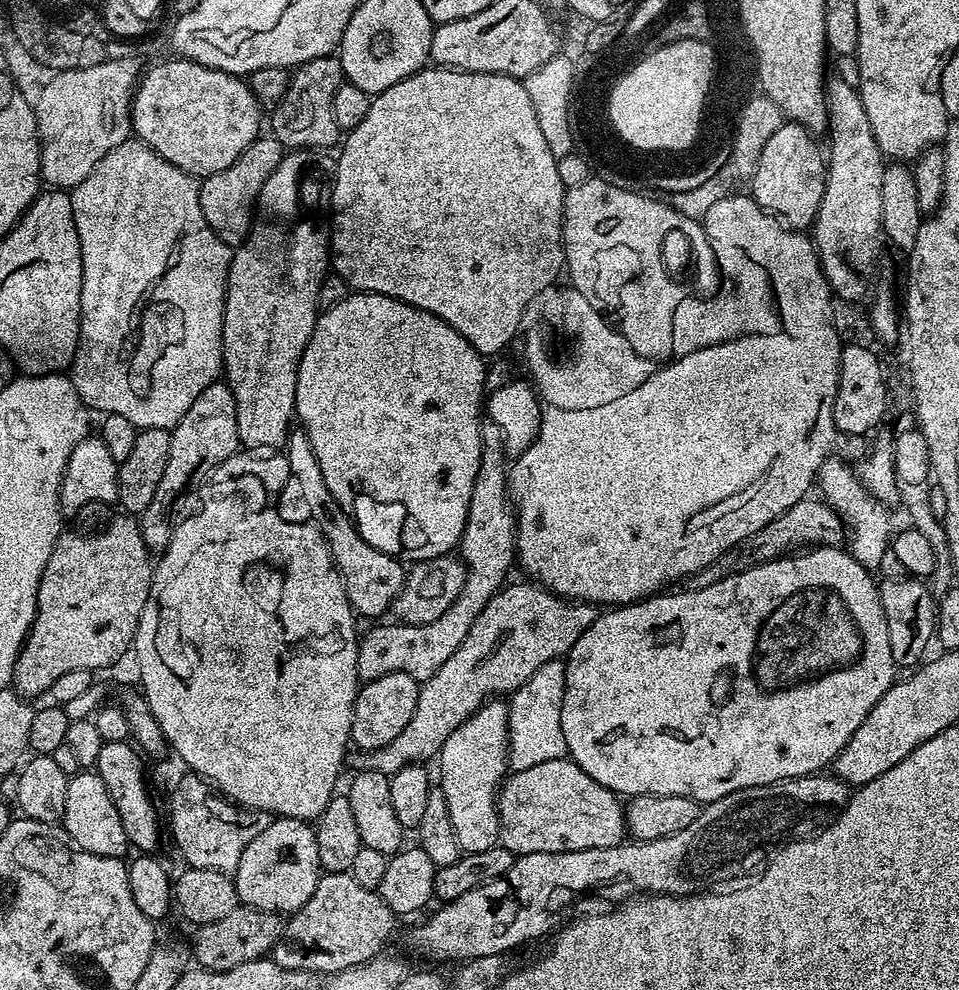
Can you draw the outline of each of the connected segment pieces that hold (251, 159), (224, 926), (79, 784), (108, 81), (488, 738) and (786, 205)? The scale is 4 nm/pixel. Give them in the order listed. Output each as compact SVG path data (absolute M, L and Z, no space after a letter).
M271 134L257 136L246 150L226 170L218 170L218 174L210 174L200 180L200 205L202 214L222 238L230 246L239 246L250 234L254 217L256 215L256 199L260 197L262 186L266 186L266 178L278 170L278 162L282 162L286 149L283 144L277 142L276 137Z
M237 906L230 910L230 914L226 914L226 918L218 918L218 922L201 924L195 929L196 941L191 941L190 944L195 963L212 972L225 972L242 962L267 957L278 938L282 938L285 923L285 917L281 913Z
M82 770L76 776L69 776L63 824L69 838L76 843L73 845L81 852L98 854L106 858L124 858L127 857L127 852L130 852L126 830L122 830L122 818L118 818L118 810L114 807L114 798L110 798L102 778L95 770Z
M130 57L121 60L108 58L103 64L80 68L69 67L67 71L57 71L51 82L42 90L41 97L34 105L36 125L40 135L40 178L45 185L56 190L71 190L106 158L114 146L133 135L132 130L132 93L142 75L142 64Z
M503 699L487 700L446 742L440 747L440 780L438 786L446 798L446 807L450 810L450 823L454 826L454 838L458 838L461 853L467 854L478 850L490 850L497 847L500 839L500 823L496 813L496 793L506 779L508 763L508 706Z
M785 122L766 142L758 168L750 178L750 195L758 207L772 213L793 230L808 230L813 227L820 203L824 197L826 156L816 145L817 137L795 122Z

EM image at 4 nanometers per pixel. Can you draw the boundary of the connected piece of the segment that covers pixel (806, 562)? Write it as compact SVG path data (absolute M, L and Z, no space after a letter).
M816 546L811 550L801 551L799 554L789 554L774 560L767 560L765 564L759 564L750 570L739 572L737 576L722 578L722 582L714 582L714 586L706 586L706 590L683 590L684 592L676 592L673 596L657 594L648 597L647 600L639 600L636 604L613 607L611 610L605 611L608 612L605 616L604 613L597 615L596 621L588 627L586 634L582 634L582 638L578 638L578 642L574 642L574 646L569 650L564 660L566 682L562 694L562 738L566 738L567 755L582 770L586 770L586 774L590 774L590 778L594 778L594 782L606 786L621 798L631 798L633 796L689 796L691 800L697 802L711 802L722 798L726 794L734 794L743 788L766 786L779 780L789 780L799 776L811 776L827 769L835 760L837 754L844 749L846 742L854 734L854 730L858 730L858 726L862 726L866 714L870 714L870 710L874 710L878 698L882 698L882 694L886 694L886 690L892 687L894 677L897 675L895 672L898 672L898 666L890 654L890 638L886 630L884 611L880 605L880 589L877 581L872 581L872 576L873 573L861 566L854 559L851 552L843 547L821 548Z

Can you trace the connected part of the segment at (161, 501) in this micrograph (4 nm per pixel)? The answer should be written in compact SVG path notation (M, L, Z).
M217 382L206 386L206 390L202 390L198 398L194 398L190 410L182 414L180 421L170 431L170 458L166 458L166 471L162 474L162 482L158 482L158 490L154 490L154 502L150 502L150 506L146 506L146 510L138 516L142 538L150 550L163 550L168 547L174 527L172 507L175 506L176 499L199 476L200 479L207 477L218 465L241 451L236 403L227 383Z

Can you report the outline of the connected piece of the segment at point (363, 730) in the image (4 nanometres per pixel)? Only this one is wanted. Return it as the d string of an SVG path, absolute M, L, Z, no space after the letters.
M405 672L382 674L382 678L367 681L357 691L352 704L351 743L362 752L373 752L382 746L390 746L390 742L394 742L394 738L406 730L410 718L414 718L420 686L421 681L410 678L410 674Z

